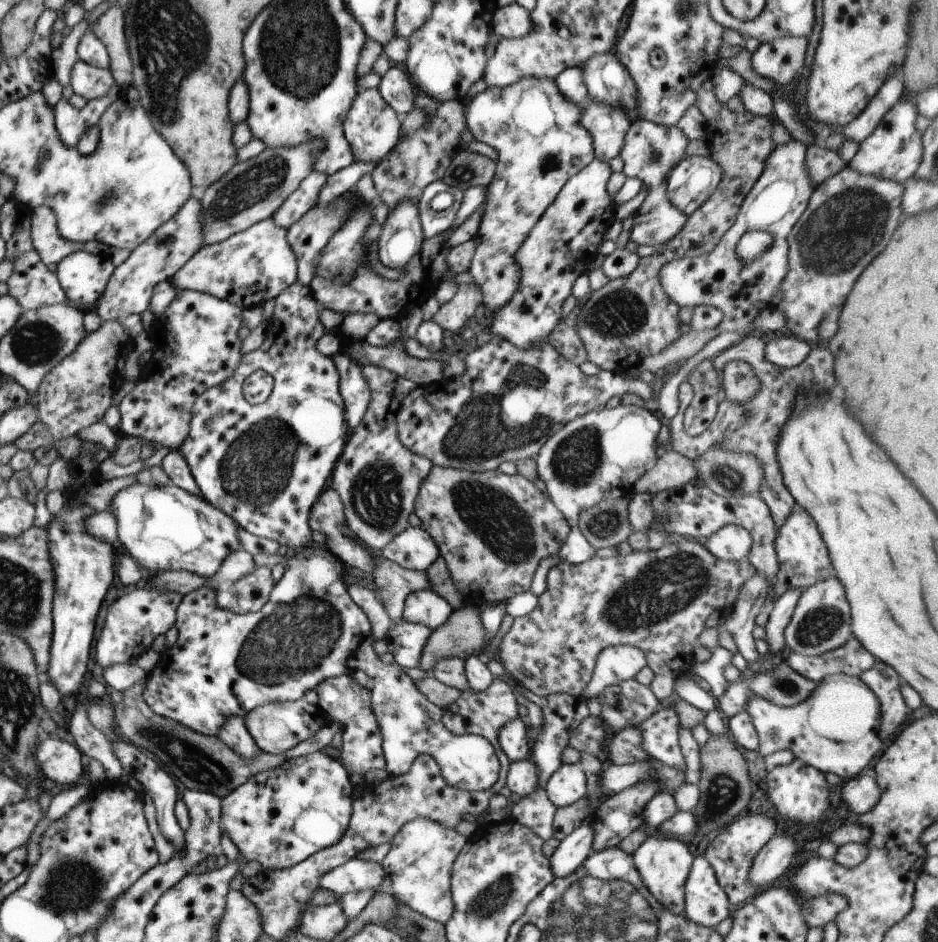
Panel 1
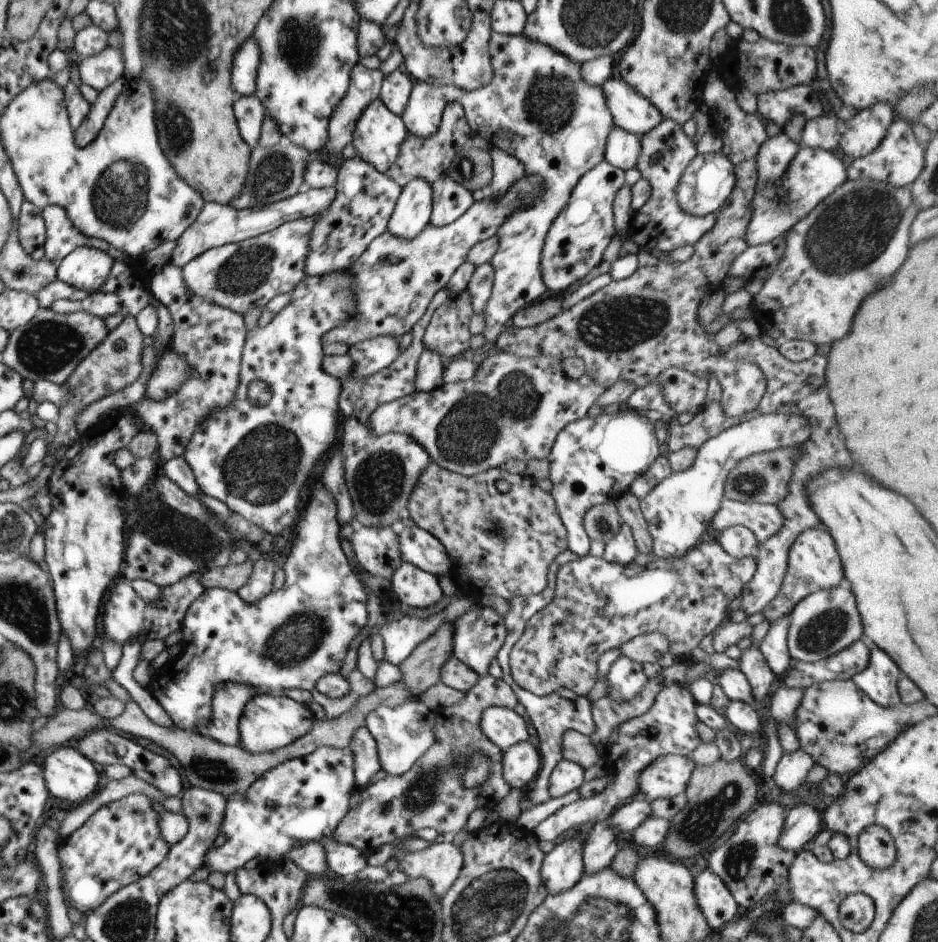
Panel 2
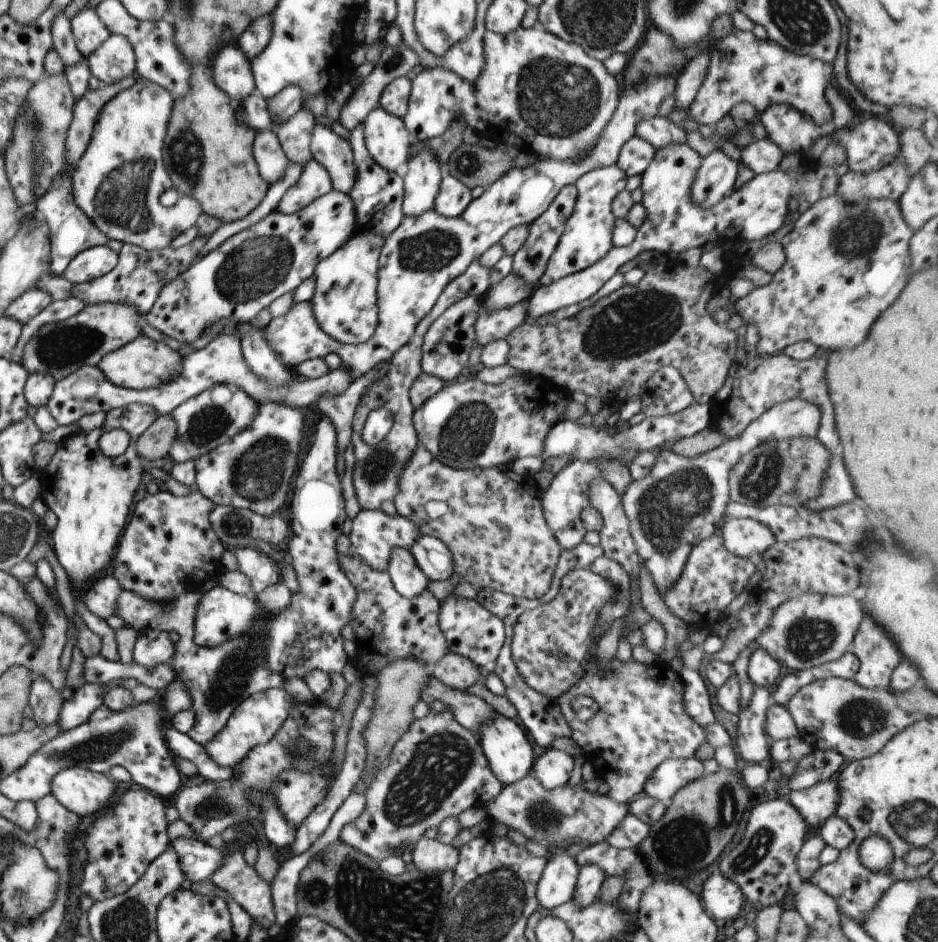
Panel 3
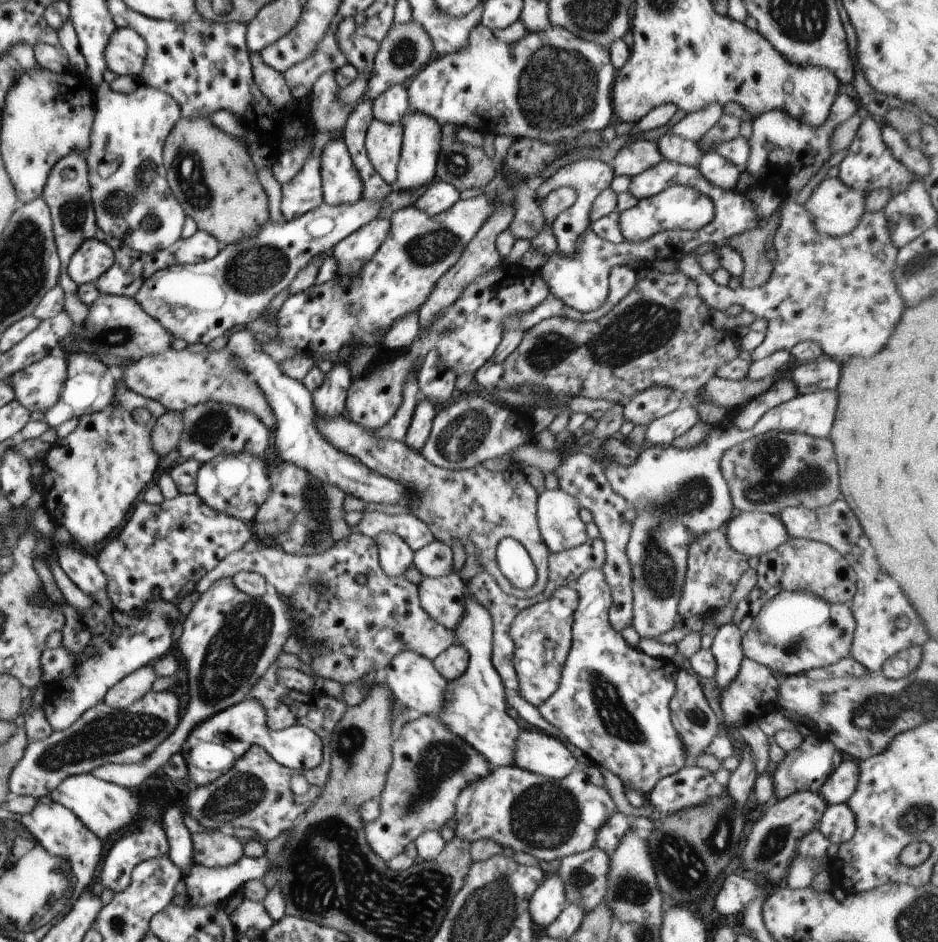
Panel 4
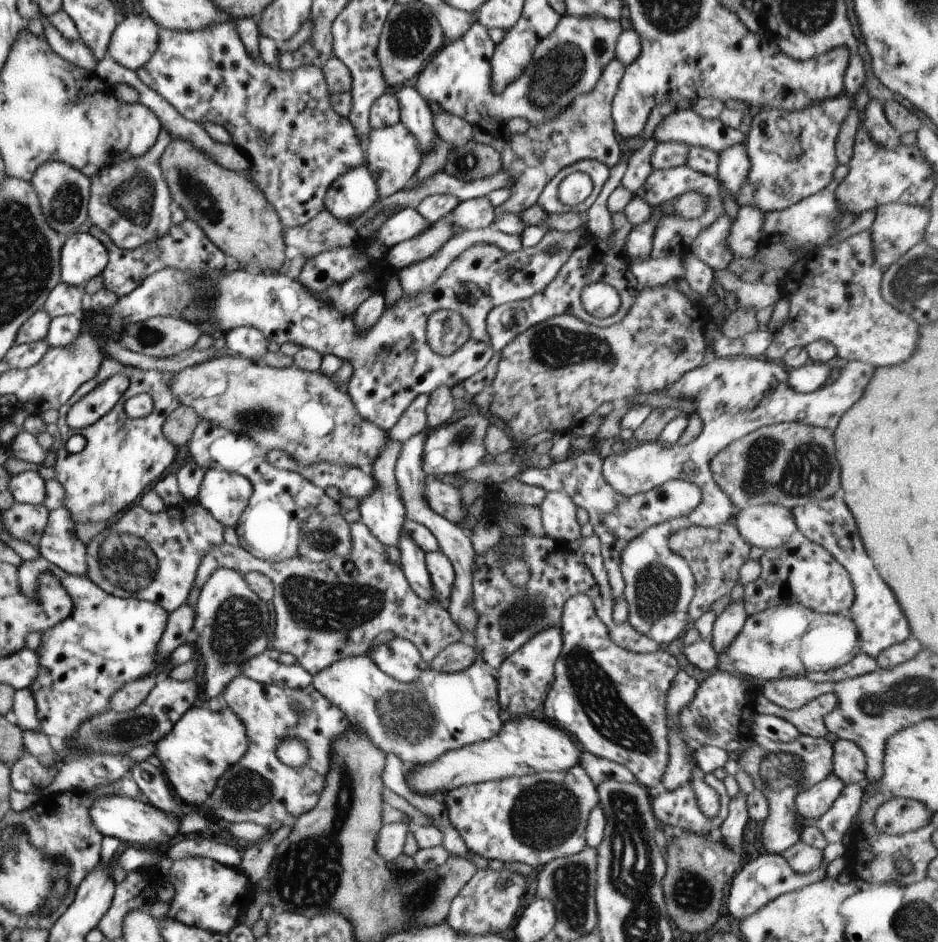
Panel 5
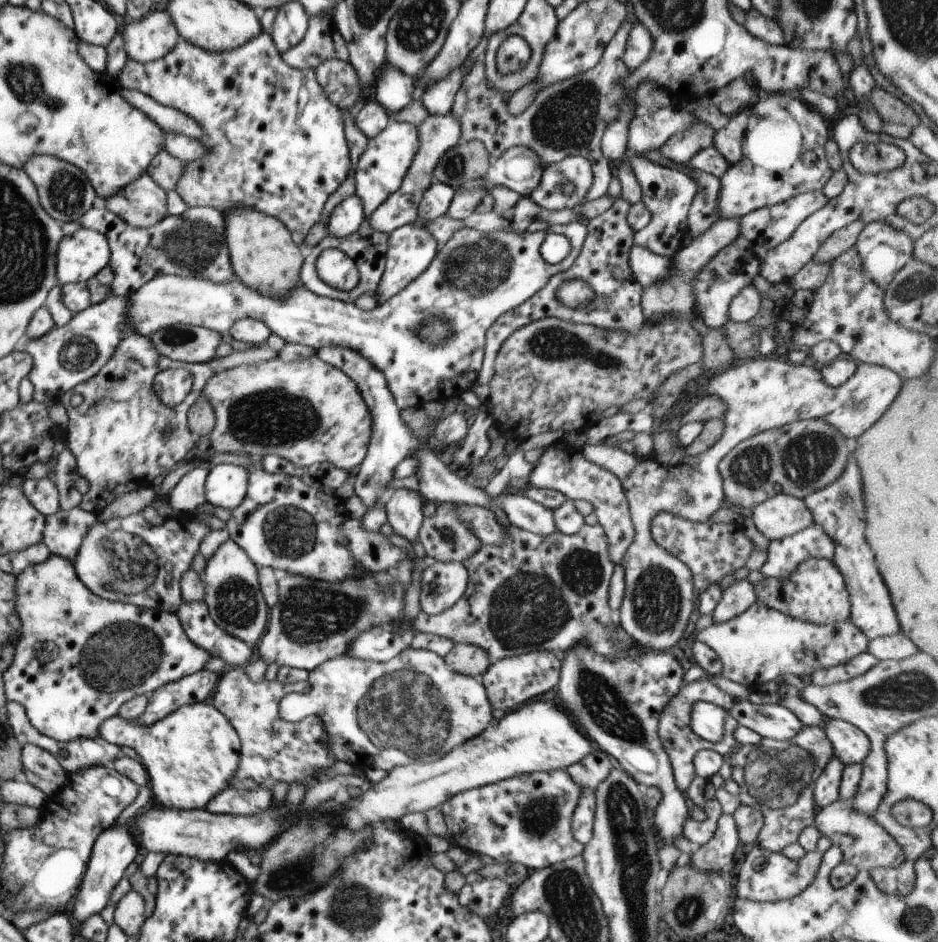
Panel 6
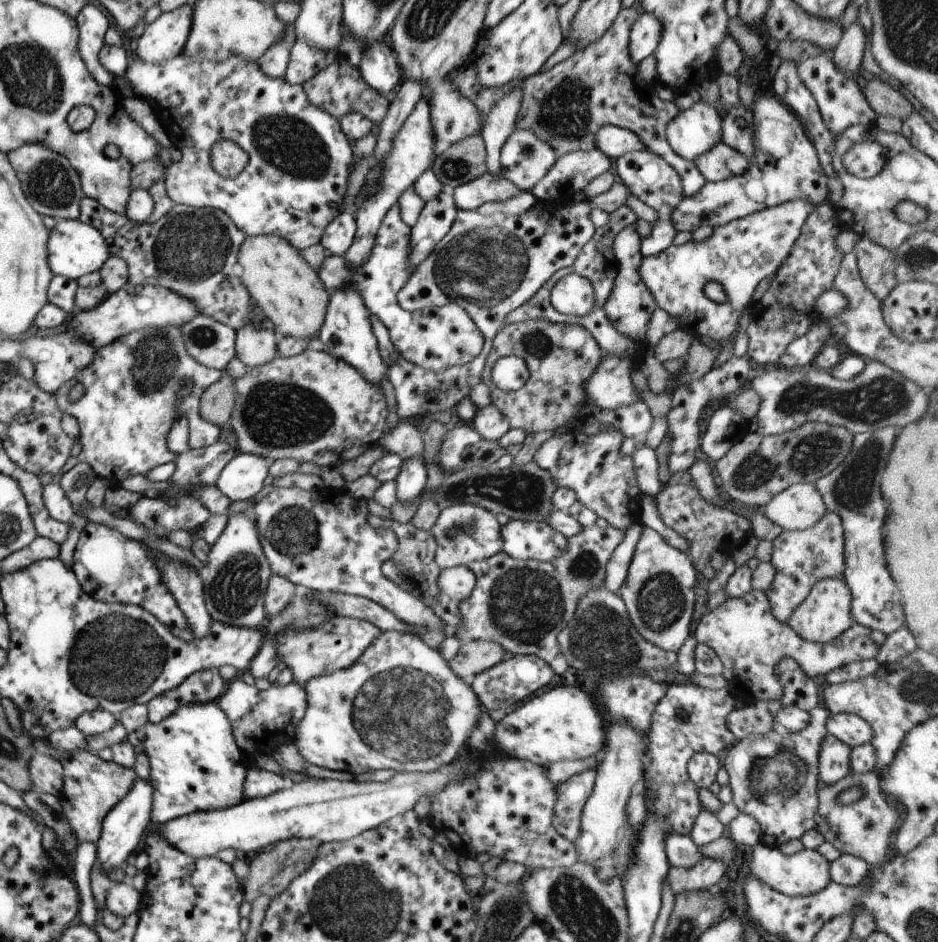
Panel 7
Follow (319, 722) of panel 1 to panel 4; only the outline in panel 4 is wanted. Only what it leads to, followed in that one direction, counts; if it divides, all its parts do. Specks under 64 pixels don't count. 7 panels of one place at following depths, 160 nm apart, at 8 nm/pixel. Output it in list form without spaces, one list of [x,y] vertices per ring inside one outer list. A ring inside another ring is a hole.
[[[248,697],[217,712],[209,720],[203,720],[203,724],[197,724],[193,732],[189,732],[186,744],[183,744],[180,750],[186,761],[186,777],[196,786],[209,785],[228,772],[251,746],[263,748],[272,760],[284,768],[307,771],[319,765],[324,749],[315,731],[304,725],[294,725],[276,731],[267,728],[265,710],[261,702]]]

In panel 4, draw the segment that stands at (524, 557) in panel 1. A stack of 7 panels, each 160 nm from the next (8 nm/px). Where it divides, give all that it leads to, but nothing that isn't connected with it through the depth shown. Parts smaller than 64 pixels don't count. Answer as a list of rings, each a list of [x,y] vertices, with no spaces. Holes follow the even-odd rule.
[[[313,414],[313,422],[315,422],[315,428],[321,434],[321,438],[325,442],[329,442],[332,448],[337,448],[339,452],[343,452],[347,456],[353,456],[353,459],[359,460],[359,462],[367,466],[371,471],[377,472],[377,474],[385,476],[389,480],[393,480],[395,484],[401,484],[403,488],[407,488],[409,498],[402,505],[429,528],[434,539],[449,545],[452,544],[452,540],[445,540],[445,538],[461,538],[459,540],[461,544],[462,541],[466,540],[472,542],[476,551],[476,560],[483,567],[484,572],[488,573],[495,580],[495,583],[501,588],[502,592],[517,599],[529,599],[541,594],[546,588],[549,576],[548,558],[550,553],[540,538],[537,525],[535,502],[537,501],[539,492],[534,491],[530,487],[525,476],[521,473],[515,473],[513,471],[488,472],[481,465],[477,465],[472,469],[460,469],[459,471],[446,470],[445,468],[433,466],[433,464],[430,464],[421,456],[420,452],[413,452],[401,440],[375,440],[373,434],[369,432],[369,429],[359,427],[350,420],[345,420],[342,415],[335,416],[335,418],[327,418],[327,416]],[[505,537],[521,542],[521,546],[525,548],[535,568],[535,584],[531,588],[527,588],[527,590],[521,590],[511,586],[507,578],[499,571],[495,552],[499,540]]]

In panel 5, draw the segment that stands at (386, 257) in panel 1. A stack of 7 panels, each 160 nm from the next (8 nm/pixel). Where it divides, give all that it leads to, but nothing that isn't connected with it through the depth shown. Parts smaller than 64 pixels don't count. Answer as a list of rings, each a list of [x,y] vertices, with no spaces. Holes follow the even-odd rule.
[[[410,83],[394,91],[397,101],[399,120],[417,139],[418,149],[423,154],[430,149],[436,135],[432,125],[432,113],[419,93]]]

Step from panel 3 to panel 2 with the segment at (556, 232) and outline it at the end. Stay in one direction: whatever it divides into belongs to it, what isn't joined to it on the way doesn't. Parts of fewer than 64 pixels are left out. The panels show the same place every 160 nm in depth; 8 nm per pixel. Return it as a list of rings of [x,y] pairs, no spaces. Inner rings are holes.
[[[491,32],[487,53],[493,78],[485,87],[465,91],[451,85],[434,87],[427,82],[416,82],[400,118],[407,133],[427,138],[437,129],[445,106],[457,102],[464,111],[468,128],[519,160],[523,176],[533,174],[541,178],[539,200],[517,208],[493,234],[499,238],[499,244],[487,262],[493,268],[493,280],[482,313],[482,334],[485,342],[495,343],[509,318],[547,295],[539,276],[539,254],[547,228],[563,210],[579,178],[603,161],[605,138],[614,125],[601,88],[585,84],[579,74],[581,65],[549,46],[527,40],[523,33],[505,36]]]

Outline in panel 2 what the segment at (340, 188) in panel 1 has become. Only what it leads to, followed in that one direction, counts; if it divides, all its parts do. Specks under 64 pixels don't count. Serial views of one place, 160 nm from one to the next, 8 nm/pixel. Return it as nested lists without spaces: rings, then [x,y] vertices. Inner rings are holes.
[[[305,186],[301,192],[293,197],[263,206],[263,208],[259,206],[259,208],[253,208],[253,210],[233,210],[233,208],[229,208],[229,205],[219,205],[215,202],[204,201],[197,218],[175,240],[176,245],[167,263],[181,269],[187,262],[211,248],[228,243],[237,243],[241,240],[258,236],[263,232],[274,230],[277,226],[281,226],[281,224],[291,220],[305,217],[311,218],[312,215],[323,212],[331,205],[331,202],[335,199],[336,192],[335,186],[321,189],[311,189]]]

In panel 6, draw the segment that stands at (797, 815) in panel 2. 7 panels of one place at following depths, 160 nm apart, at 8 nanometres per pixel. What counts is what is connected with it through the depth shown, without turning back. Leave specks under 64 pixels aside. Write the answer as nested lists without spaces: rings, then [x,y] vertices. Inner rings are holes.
[[[827,719],[821,726],[831,743],[833,756],[837,757],[843,766],[863,760],[870,742],[861,729],[841,719]]]

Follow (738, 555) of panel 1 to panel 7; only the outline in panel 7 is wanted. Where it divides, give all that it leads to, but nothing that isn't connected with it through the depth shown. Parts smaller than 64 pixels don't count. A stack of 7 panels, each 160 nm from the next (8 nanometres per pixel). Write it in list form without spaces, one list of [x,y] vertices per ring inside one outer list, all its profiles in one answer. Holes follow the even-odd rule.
[[[807,482],[791,485],[773,496],[759,512],[782,531],[806,530],[826,514],[825,504],[814,484]]]

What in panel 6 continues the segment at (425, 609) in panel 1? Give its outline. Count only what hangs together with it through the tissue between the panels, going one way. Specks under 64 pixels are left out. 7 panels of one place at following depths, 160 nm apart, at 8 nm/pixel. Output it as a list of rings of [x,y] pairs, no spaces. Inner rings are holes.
[[[327,345],[321,348],[318,348],[315,351],[315,354],[323,360],[323,362],[326,362],[327,364],[333,365],[335,368],[338,368],[341,370],[341,372],[344,372],[355,384],[356,387],[358,388],[358,391],[360,392],[361,398],[364,400],[365,406],[367,406],[370,417],[371,417],[371,434],[370,434],[370,441],[368,442],[368,445],[366,446],[366,453],[365,456],[362,458],[362,461],[360,462],[359,465],[359,471],[356,476],[356,480],[354,481],[354,494],[360,498],[361,502],[366,506],[367,509],[370,509],[373,505],[378,505],[379,503],[385,504],[385,502],[381,502],[380,498],[381,495],[383,494],[383,488],[385,488],[385,484],[389,482],[391,478],[394,476],[394,468],[395,465],[403,459],[409,458],[409,456],[412,456],[414,450],[421,445],[421,443],[410,433],[410,430],[401,422],[400,416],[399,416],[399,408],[395,404],[393,395],[391,394],[391,391],[388,389],[385,377],[383,376],[383,373],[381,371],[378,371],[377,368],[373,366],[364,356],[361,356],[358,352],[355,352],[352,348],[347,348],[344,346],[335,346],[335,345]]]

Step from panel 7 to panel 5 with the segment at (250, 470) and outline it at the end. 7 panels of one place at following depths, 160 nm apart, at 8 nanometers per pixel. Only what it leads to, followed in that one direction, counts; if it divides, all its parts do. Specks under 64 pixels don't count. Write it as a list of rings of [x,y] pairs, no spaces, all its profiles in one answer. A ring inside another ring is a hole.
[[[213,467],[204,473],[196,502],[219,524],[234,527],[247,506],[251,491],[251,483],[245,477]]]

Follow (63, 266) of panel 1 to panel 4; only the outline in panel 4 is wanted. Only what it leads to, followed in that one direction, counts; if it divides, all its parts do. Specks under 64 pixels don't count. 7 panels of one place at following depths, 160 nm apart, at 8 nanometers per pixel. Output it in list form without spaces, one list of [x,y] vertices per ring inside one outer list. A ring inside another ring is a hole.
[[[95,238],[83,240],[65,268],[76,286],[94,283],[115,262],[113,250]]]

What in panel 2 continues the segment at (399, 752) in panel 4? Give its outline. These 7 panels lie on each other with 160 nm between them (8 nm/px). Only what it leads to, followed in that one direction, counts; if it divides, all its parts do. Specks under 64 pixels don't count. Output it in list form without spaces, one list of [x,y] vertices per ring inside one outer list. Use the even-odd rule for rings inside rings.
[[[490,675],[479,677],[468,692],[461,694],[456,704],[451,704],[438,713],[438,721],[433,727],[433,736],[437,738],[437,742],[431,744],[431,748],[417,758],[405,774],[380,775],[359,791],[359,804],[346,814],[333,832],[335,842],[361,852],[370,845],[377,849],[393,840],[409,837],[423,828],[431,828],[437,834],[453,832],[454,836],[465,828],[466,820],[473,810],[495,808],[507,795],[510,787],[501,776],[502,752],[481,733],[479,718],[489,706],[513,710],[516,702],[515,694],[503,680]],[[473,750],[479,750],[489,758],[491,774],[481,786],[467,790],[461,786],[461,774],[465,754]]]

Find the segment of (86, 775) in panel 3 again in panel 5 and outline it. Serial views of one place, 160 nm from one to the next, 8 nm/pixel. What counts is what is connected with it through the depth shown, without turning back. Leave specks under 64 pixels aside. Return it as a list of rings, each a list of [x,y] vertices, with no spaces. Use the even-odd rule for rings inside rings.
[[[96,794],[88,813],[95,828],[103,836],[114,836],[121,842],[129,842],[129,844],[143,844],[145,848],[151,850],[161,844],[167,844],[171,838],[179,835],[180,820],[175,815],[164,813],[149,803],[130,798],[117,797],[113,794]]]

